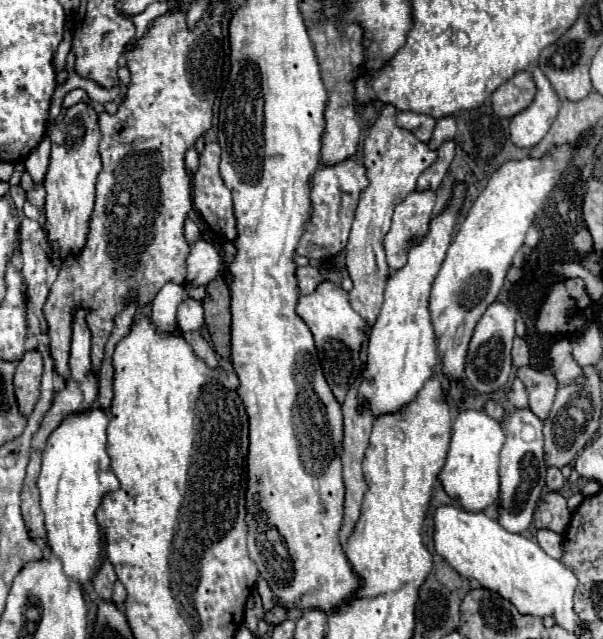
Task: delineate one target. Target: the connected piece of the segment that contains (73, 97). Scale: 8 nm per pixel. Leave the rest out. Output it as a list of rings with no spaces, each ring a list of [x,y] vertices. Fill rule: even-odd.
[[[72,89],[66,97],[64,97],[64,107],[72,107],[76,103],[88,103],[92,107],[92,99],[88,97],[88,93],[84,89]]]

